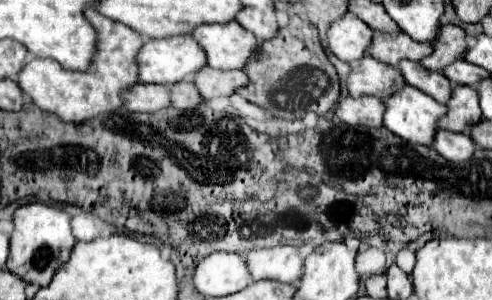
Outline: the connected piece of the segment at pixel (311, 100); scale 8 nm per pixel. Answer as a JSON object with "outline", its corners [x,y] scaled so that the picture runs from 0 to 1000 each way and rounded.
{"outline":[[[593,57],[585,90],[573,90],[561,123],[533,143],[533,183],[508,203],[500,250],[508,277],[484,317],[569,397],[614,397],[626,370],[663,383],[691,323],[691,257],[654,157],[650,110],[610,57]]]}

